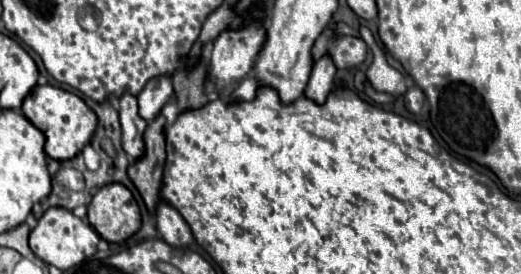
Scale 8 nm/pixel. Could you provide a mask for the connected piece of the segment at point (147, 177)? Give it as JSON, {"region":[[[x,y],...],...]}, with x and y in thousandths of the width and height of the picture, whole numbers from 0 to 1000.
{"region":[[[301,420],[278,471],[278,566],[251,595],[248,646],[267,690],[282,763],[298,770],[298,734],[305,734],[305,690],[309,690],[309,639],[317,602],[317,456],[321,434],[313,420]]]}

